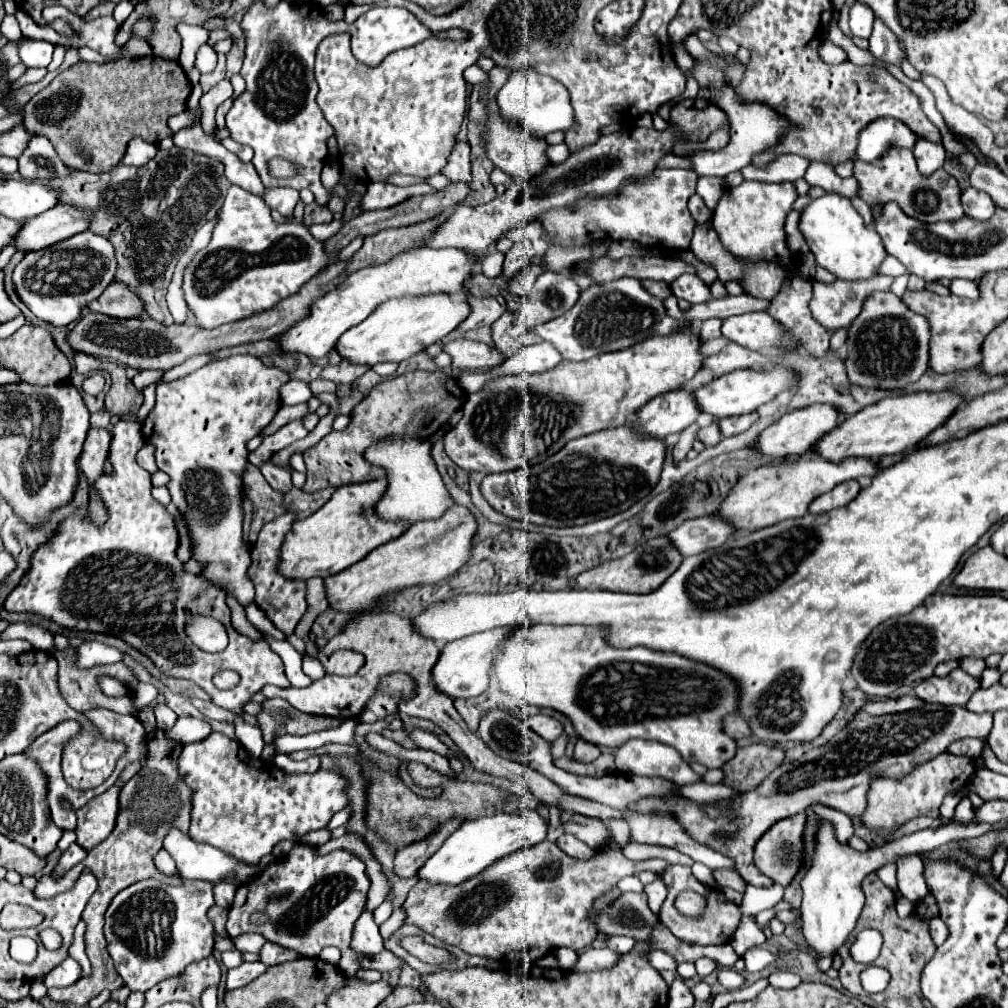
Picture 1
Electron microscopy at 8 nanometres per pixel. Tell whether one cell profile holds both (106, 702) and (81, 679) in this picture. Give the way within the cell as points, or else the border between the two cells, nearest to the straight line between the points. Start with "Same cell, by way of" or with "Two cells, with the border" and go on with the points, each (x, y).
Same cell, by way of (92, 692)

